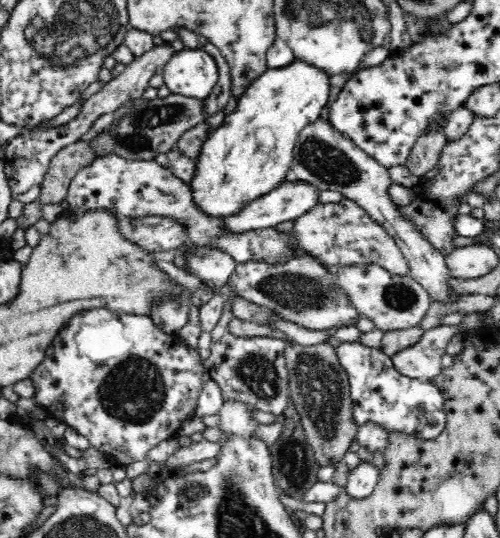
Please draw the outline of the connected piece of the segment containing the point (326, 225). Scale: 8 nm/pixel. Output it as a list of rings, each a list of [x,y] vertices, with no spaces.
[[[345,198],[339,202],[315,205],[294,220],[292,234],[295,234],[298,245],[317,258],[323,266],[339,270],[348,266],[377,264],[394,276],[410,275],[409,263],[397,243],[352,200]]]

